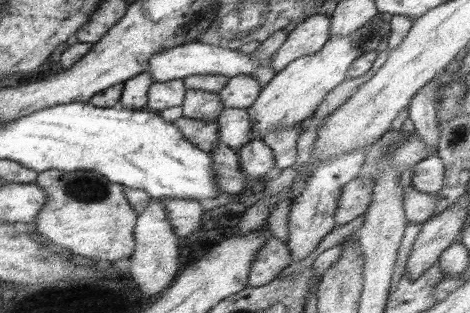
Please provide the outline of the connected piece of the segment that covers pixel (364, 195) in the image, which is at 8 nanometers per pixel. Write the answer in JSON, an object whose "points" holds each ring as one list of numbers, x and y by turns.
{"points":[[356,177,345,183,334,219,338,226,350,223,352,219,364,214,369,207,372,196,373,181]]}

